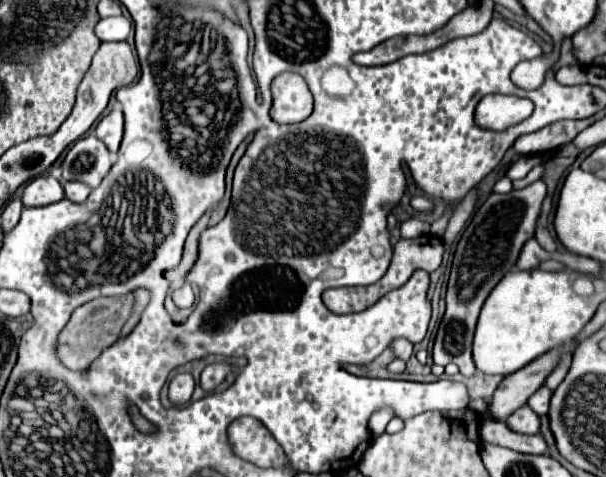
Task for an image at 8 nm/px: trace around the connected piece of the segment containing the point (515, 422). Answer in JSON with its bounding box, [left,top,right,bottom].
[508,406,540,434]

